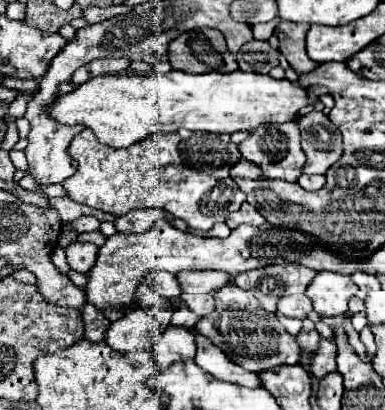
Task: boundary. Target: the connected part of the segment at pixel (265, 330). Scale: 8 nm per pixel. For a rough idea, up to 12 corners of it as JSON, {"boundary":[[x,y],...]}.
{"boundary":[[264,310],[216,312],[196,330],[258,374],[300,364],[296,338]]}

